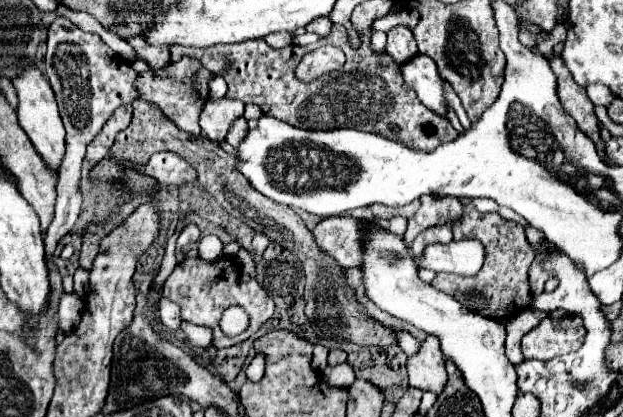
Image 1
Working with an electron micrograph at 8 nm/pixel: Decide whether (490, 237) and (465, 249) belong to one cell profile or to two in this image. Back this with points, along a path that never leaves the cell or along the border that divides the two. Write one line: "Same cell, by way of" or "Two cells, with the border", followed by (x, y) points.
Two cells, with the border (437, 273), (452, 273), (463, 277), (470, 277), (475, 276), (483, 266), (485, 250), (479, 240), (463, 239), (455, 241), (453, 239)

